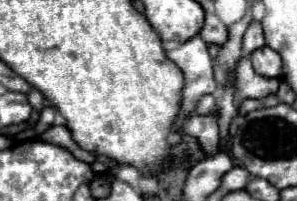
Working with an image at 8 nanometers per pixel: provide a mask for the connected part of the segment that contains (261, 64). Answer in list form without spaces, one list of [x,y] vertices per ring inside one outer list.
[[[261,47],[251,53],[253,69],[263,77],[279,77],[281,75],[281,57],[271,47]]]

